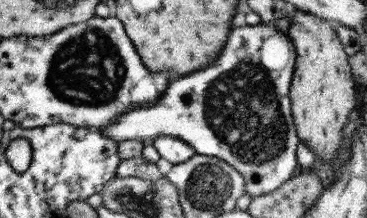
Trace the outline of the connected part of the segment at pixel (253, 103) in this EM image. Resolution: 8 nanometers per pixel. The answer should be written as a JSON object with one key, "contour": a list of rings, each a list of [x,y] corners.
{"contour":[[[272,23],[232,28],[227,39],[220,51],[220,59],[216,59],[212,65],[169,80],[163,95],[155,103],[118,115],[104,128],[99,128],[98,133],[115,142],[152,141],[154,137],[162,135],[179,139],[192,147],[194,153],[216,157],[231,165],[243,177],[244,193],[252,199],[282,186],[286,179],[293,177],[298,165],[295,151],[299,141],[290,115],[289,97],[296,58],[292,43]]]}

